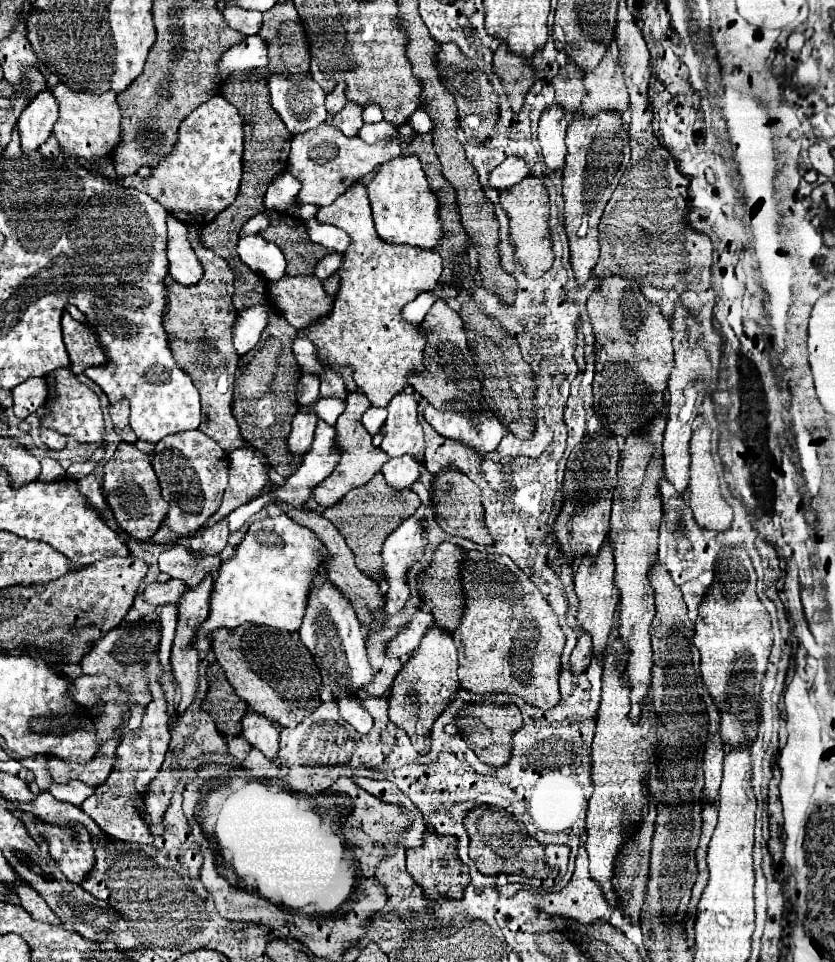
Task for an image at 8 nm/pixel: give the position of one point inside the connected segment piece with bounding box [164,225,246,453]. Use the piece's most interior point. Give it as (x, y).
(198, 319)

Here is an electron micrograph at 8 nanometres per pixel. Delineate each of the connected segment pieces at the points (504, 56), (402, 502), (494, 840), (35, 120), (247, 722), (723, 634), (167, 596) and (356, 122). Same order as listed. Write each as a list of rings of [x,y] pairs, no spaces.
[[[500,43],[500,47],[494,51],[492,65],[494,65],[494,73],[502,81],[502,87],[506,91],[512,111],[520,113],[522,103],[524,103],[524,95],[528,93],[528,89],[536,81],[536,71],[522,57],[508,53],[506,43]]]
[[[376,473],[366,485],[352,489],[334,507],[324,509],[322,515],[330,519],[340,531],[340,535],[346,539],[348,547],[356,557],[356,565],[362,569],[362,573],[382,581],[382,557],[380,557],[382,543],[386,535],[390,535],[390,531],[394,531],[394,527],[398,527],[402,519],[414,515],[418,507],[420,497],[414,491],[396,491],[382,479],[380,473]]]
[[[478,805],[468,811],[464,817],[464,829],[470,837],[470,859],[478,867],[482,875],[498,875],[498,873],[524,873],[526,877],[548,875],[548,867],[544,863],[544,849],[536,843],[534,837],[528,835],[526,827],[520,821],[514,821],[514,815],[506,813],[500,807]]]
[[[50,91],[38,93],[30,105],[22,111],[16,127],[20,133],[22,151],[36,151],[52,133],[52,127],[58,119],[58,103]]]
[[[250,709],[250,713],[246,713],[242,719],[242,735],[266,757],[274,757],[278,753],[278,733],[278,725],[274,725],[266,715],[260,715],[254,709]]]
[[[724,547],[718,553],[716,569],[714,569],[714,581],[706,591],[704,601],[698,609],[698,619],[694,623],[694,645],[700,651],[702,663],[702,679],[704,685],[714,699],[714,705],[720,711],[720,735],[726,745],[726,749],[750,749],[758,735],[758,725],[762,717],[760,707],[760,691],[762,691],[762,679],[766,673],[766,663],[772,647],[772,629],[770,629],[770,615],[766,607],[760,603],[756,595],[756,571],[752,567],[752,561],[748,553],[740,547]]]
[[[170,579],[168,583],[148,583],[142,591],[142,599],[150,605],[178,603],[180,595],[186,591],[186,583],[178,579]]]
[[[346,101],[344,109],[338,111],[332,117],[330,125],[334,125],[340,131],[344,131],[348,137],[356,137],[358,131],[360,131],[360,127],[364,125],[364,121],[362,121],[362,107],[356,105],[356,103],[352,103],[352,101]]]

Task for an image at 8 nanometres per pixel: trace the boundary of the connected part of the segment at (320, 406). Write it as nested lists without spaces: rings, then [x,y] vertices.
[[[318,399],[306,407],[300,407],[300,409],[306,409],[308,413],[314,413],[318,419],[322,419],[324,423],[328,425],[334,425],[338,415],[344,411],[344,401],[342,399]]]

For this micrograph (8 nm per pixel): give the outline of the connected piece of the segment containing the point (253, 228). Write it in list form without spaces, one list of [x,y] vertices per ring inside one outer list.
[[[260,213],[258,217],[250,219],[250,221],[246,223],[246,227],[242,227],[242,229],[238,231],[238,235],[240,235],[240,237],[244,237],[244,235],[252,235],[252,233],[258,233],[258,231],[266,229],[266,227],[268,227],[268,219],[266,219],[266,215],[264,215],[264,213]]]

